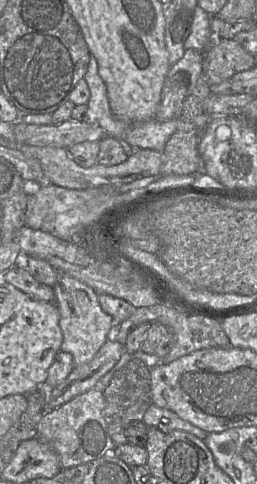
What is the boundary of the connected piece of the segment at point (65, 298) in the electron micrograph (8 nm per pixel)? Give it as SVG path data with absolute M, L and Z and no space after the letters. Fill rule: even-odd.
M59 274L53 289L55 304L60 312L59 325L63 333L61 350L73 356L75 368L93 359L102 345L112 337L116 322L111 315L103 311L98 294L94 289L78 279L66 274Z

